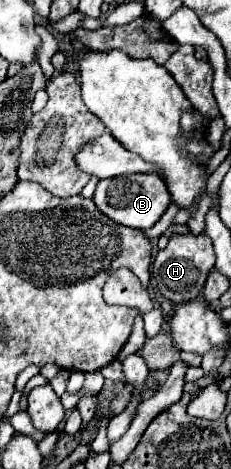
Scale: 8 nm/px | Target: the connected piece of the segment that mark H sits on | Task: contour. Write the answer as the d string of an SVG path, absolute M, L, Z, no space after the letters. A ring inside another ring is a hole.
M174 235L168 241L168 247L158 251L154 263L152 263L152 279L158 287L158 291L170 299L172 303L186 303L190 299L196 299L206 283L206 277L210 269L214 267L214 251L208 235Z

